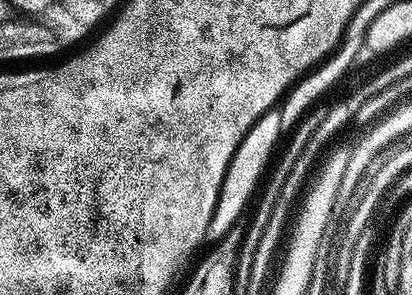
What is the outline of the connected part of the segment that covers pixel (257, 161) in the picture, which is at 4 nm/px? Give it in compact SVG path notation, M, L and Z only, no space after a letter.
M276 108L264 112L262 118L243 136L242 142L239 143L238 148L235 150L234 157L231 158L230 165L223 176L218 202L215 203L214 214L211 216L210 226L207 228L206 238L209 241L220 240L229 232L232 225L239 223L242 218L240 216L250 198L252 200L255 197L265 170L271 163L272 152L284 132L281 128L280 116L280 111Z

